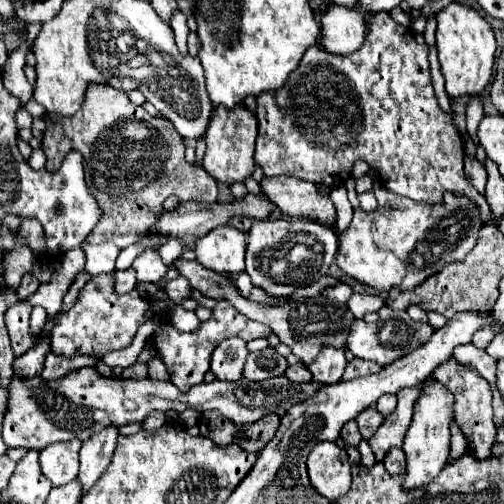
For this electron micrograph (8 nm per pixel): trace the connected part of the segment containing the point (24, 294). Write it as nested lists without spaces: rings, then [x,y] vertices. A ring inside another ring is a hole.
[[[31,272],[25,274],[23,280],[21,280],[21,286],[19,286],[19,290],[17,290],[19,300],[27,300],[31,294],[37,292],[37,288],[39,288],[39,280],[37,280]]]

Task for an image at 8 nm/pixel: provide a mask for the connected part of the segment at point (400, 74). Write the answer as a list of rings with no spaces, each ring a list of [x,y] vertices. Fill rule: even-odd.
[[[377,14],[377,18],[369,22],[369,38],[365,38],[365,46],[361,46],[361,50],[349,58],[325,54],[319,44],[309,48],[301,60],[301,66],[293,72],[293,78],[289,78],[289,82],[277,90],[277,94],[257,98],[257,122],[259,136],[255,164],[263,168],[267,178],[285,174],[331,188],[345,184],[351,176],[353,164],[363,160],[377,170],[383,186],[397,196],[407,196],[415,202],[439,204],[443,202],[443,192],[463,194],[479,208],[481,224],[493,224],[495,220],[487,200],[477,194],[477,190],[473,190],[465,178],[463,138],[453,126],[451,116],[439,108],[433,94],[427,44],[417,44],[411,30],[395,24],[389,14]]]

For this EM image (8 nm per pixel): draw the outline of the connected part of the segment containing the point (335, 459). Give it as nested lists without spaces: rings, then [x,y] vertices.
[[[319,442],[313,452],[309,454],[307,460],[307,468],[309,468],[309,478],[311,484],[317,488],[319,494],[323,494],[325,498],[329,498],[331,502],[341,498],[341,494],[349,492],[351,486],[351,464],[349,464],[349,456],[345,448],[339,448],[335,442]]]

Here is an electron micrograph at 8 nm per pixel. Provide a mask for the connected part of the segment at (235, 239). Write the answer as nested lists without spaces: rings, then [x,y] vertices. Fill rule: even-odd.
[[[219,226],[197,240],[197,260],[207,270],[217,274],[239,274],[245,272],[245,248],[247,236],[231,226]]]

